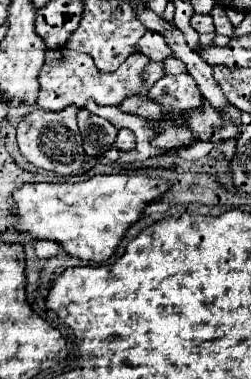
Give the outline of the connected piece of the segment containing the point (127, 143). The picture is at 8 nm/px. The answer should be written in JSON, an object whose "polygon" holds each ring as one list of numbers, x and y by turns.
{"polygon":[[120,129,114,145,116,145,120,151,130,151,130,149,134,147,134,143,136,143,134,133,132,133,132,131,126,131,126,129]]}

